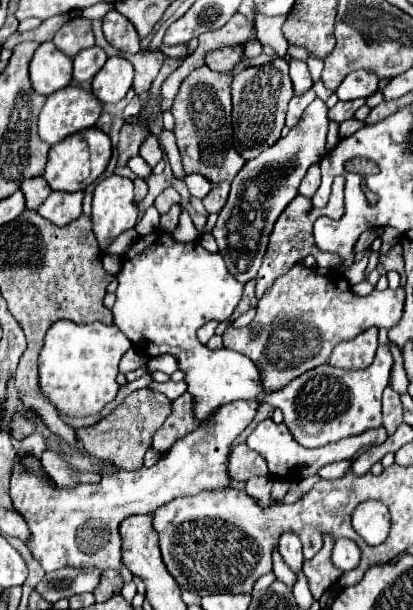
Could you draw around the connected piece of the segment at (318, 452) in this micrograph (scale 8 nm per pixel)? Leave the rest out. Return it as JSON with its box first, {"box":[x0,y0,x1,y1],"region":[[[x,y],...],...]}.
{"box":[246,417,388,477],"region":[[[270,417],[260,421],[256,425],[256,429],[248,435],[246,439],[246,445],[248,449],[260,453],[266,461],[268,461],[268,469],[270,469],[270,475],[274,477],[284,477],[288,473],[302,473],[304,477],[306,475],[316,475],[324,465],[328,463],[334,463],[334,461],[342,461],[342,459],[352,459],[356,457],[362,449],[366,447],[372,447],[372,445],[380,445],[388,439],[388,433],[384,427],[378,427],[378,429],[368,429],[368,433],[360,433],[358,437],[346,437],[342,441],[334,441],[326,447],[318,447],[318,449],[306,449],[302,447],[294,435],[290,433],[290,429],[284,425],[284,423],[274,423]]]}

